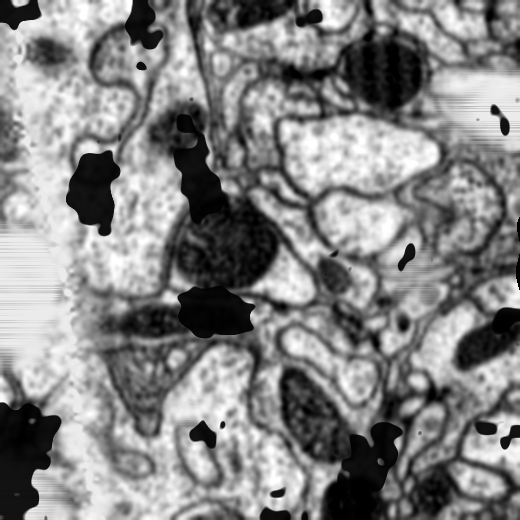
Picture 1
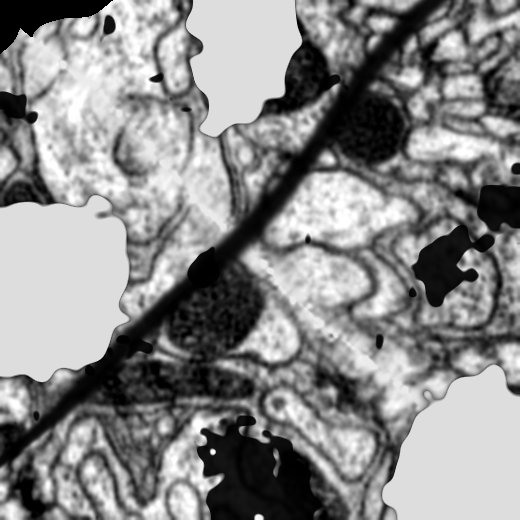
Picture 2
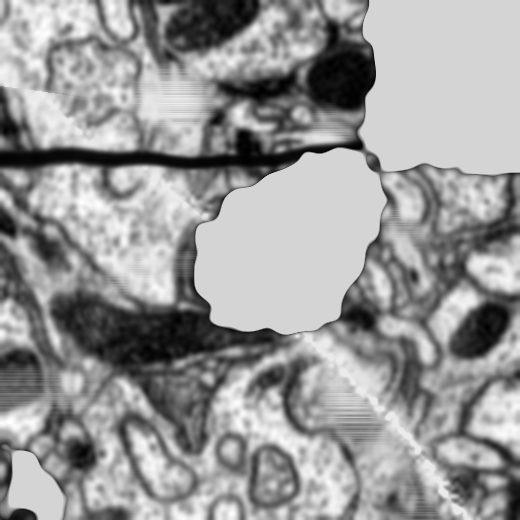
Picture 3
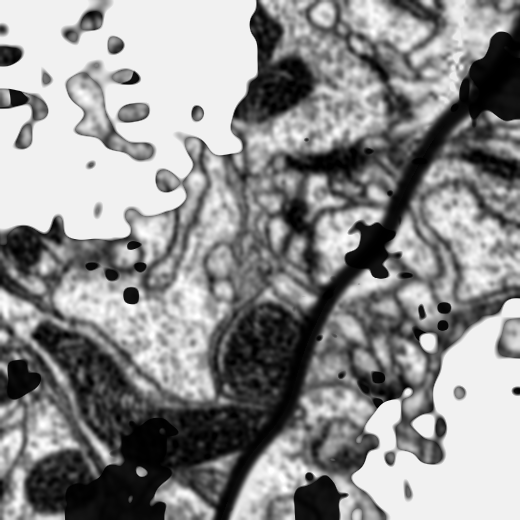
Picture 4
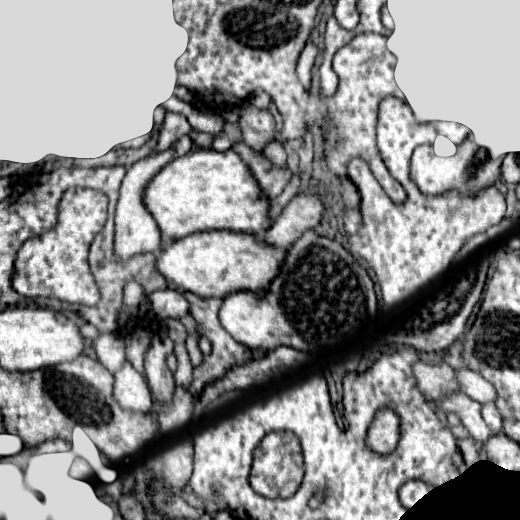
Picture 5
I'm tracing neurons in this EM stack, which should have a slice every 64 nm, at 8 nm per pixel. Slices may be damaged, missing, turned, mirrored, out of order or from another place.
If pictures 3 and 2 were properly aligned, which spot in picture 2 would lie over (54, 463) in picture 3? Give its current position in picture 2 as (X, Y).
(16, 504)

